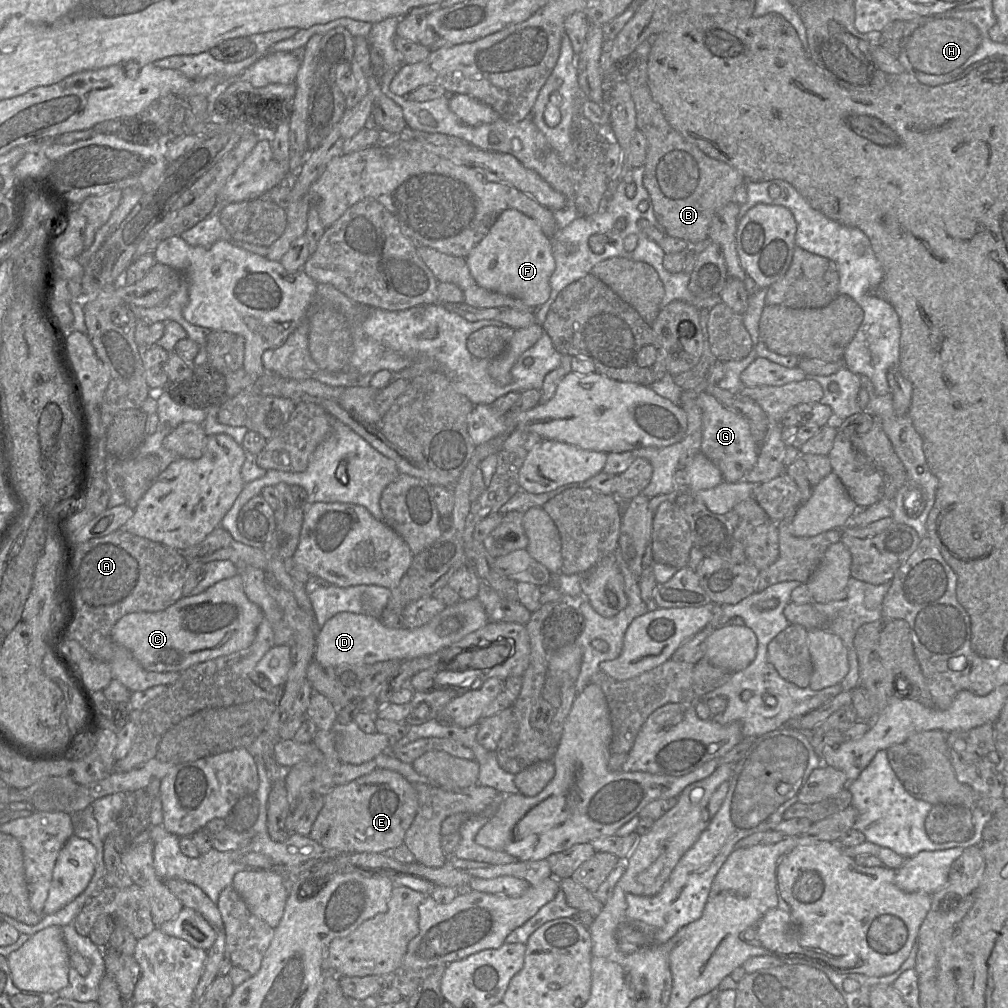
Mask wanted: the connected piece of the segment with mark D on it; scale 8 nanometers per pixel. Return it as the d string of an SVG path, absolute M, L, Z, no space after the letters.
M477 598L461 600L455 605L447 606L428 623L417 628L388 628L378 617L341 612L318 629L313 660L334 668L340 665L373 665L387 660L403 662L449 649L488 622L485 609Z

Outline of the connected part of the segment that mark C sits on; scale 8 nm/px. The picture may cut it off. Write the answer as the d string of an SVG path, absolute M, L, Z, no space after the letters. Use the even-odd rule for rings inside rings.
M237 574L197 595L183 596L158 612L134 612L121 617L111 630L112 639L128 649L138 663L153 672L182 672L187 668L249 647L264 613L244 592Z

